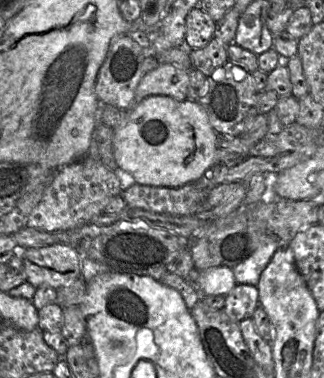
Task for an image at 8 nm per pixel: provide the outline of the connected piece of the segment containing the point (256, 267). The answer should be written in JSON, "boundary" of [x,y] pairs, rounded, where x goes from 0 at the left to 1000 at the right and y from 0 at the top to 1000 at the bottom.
{"boundary":[[[852,640],[806,648],[759,688],[716,709],[735,751],[793,757],[802,728],[858,659]]]}

